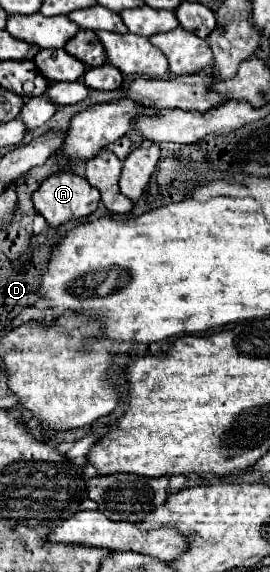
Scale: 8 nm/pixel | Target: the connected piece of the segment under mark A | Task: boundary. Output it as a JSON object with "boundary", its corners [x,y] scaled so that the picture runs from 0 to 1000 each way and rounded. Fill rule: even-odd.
{"boundary":[[[259,299],[193,302],[156,316],[148,330],[126,334],[126,362],[193,397],[348,372],[363,355],[363,330]]]}

